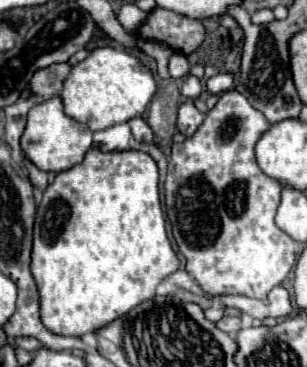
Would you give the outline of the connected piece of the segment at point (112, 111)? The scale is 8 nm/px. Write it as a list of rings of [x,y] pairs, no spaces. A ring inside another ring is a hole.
[[[103,46],[95,48],[83,62],[71,68],[61,98],[65,104],[65,114],[87,124],[95,132],[141,116],[155,92],[157,82],[153,72],[135,54],[113,46]]]

